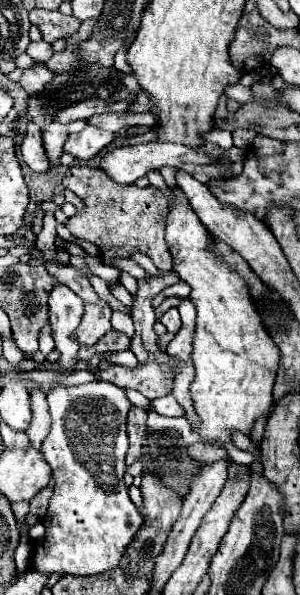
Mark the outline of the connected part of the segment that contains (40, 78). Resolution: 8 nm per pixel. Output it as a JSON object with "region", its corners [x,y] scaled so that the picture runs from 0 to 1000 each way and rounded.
{"region":[[[123,108],[117,114],[83,118],[83,124],[77,124],[63,141],[83,148],[83,155],[130,158],[130,155],[150,151],[150,141],[170,138],[170,131],[177,131],[177,121],[157,118],[143,108]]]}

